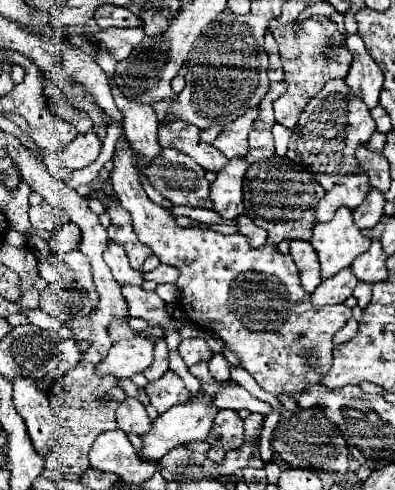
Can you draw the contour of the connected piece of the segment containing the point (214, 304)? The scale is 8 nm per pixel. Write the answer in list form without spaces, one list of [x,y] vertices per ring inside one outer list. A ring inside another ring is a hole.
[[[124,134],[116,144],[114,170],[110,172],[112,188],[120,198],[120,204],[132,214],[134,230],[146,246],[154,250],[160,262],[176,266],[180,270],[180,278],[176,286],[180,290],[180,304],[186,312],[186,318],[200,324],[204,330],[214,332],[224,344],[238,356],[240,366],[258,382],[258,386],[274,396],[296,398],[302,396],[312,384],[320,384],[322,374],[330,370],[332,350],[334,350],[334,334],[344,328],[344,324],[352,318],[352,310],[346,304],[332,304],[324,308],[314,308],[310,294],[302,290],[300,274],[290,254],[282,254],[278,246],[264,244],[260,248],[252,248],[248,238],[242,234],[218,234],[210,228],[180,228],[174,224],[174,216],[162,206],[154,204],[142,184],[138,182],[138,170],[132,164],[132,154],[124,150]]]

